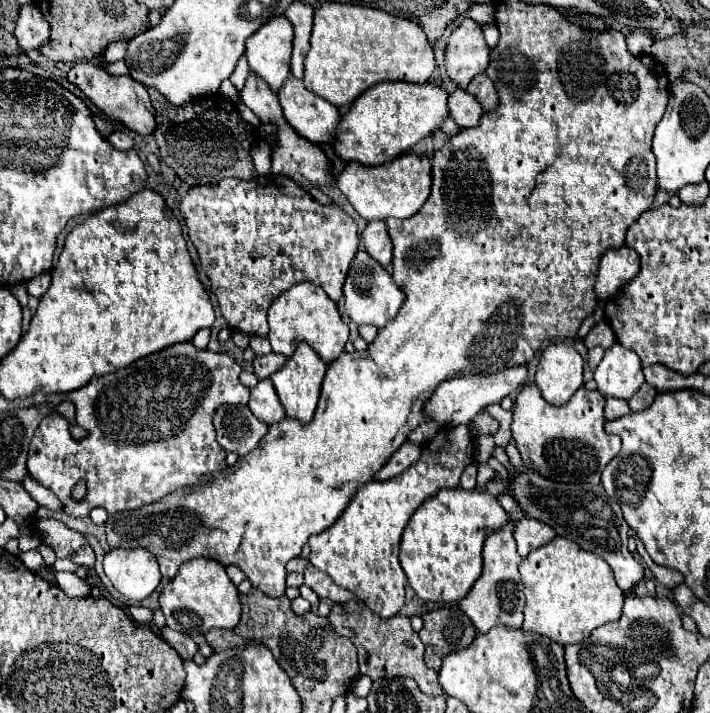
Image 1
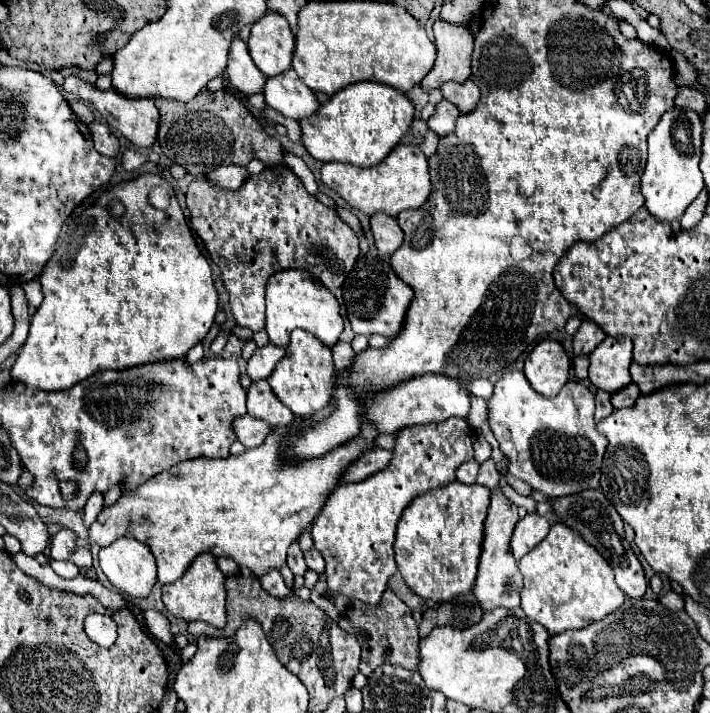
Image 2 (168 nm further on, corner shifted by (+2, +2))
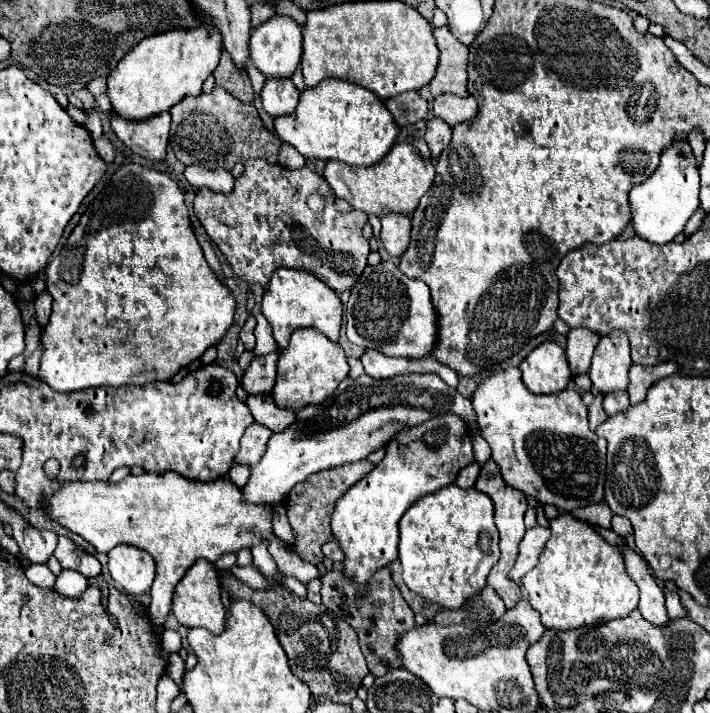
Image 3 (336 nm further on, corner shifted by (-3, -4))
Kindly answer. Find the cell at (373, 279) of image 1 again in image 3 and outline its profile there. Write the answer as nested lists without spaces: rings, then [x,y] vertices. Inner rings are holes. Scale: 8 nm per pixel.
[[[382,261],[376,267],[368,265],[350,291],[350,299],[346,305],[346,337],[354,345],[360,345],[364,349],[376,349],[388,357],[422,359],[430,355],[438,341],[438,313],[432,307],[428,285],[424,281],[402,275],[402,271],[392,261]]]

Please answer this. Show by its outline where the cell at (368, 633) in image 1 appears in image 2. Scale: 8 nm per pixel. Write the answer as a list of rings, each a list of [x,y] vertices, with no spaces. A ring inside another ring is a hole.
[[[317,581],[315,589],[311,591],[311,601],[319,609],[323,609],[343,631],[357,637],[357,641],[361,643],[359,671],[363,675],[371,675],[383,663],[401,665],[411,671],[419,669],[419,629],[417,629],[417,623],[411,617],[411,609],[391,589],[387,589],[383,593],[383,601],[377,607],[373,607],[373,605],[363,605],[361,601],[349,599],[339,593],[331,593],[327,589],[325,581]]]

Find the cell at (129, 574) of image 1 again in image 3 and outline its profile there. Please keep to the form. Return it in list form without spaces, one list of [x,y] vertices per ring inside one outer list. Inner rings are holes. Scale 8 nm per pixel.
[[[116,545],[110,553],[108,569],[112,579],[124,587],[128,595],[142,595],[154,581],[154,559],[132,545]]]

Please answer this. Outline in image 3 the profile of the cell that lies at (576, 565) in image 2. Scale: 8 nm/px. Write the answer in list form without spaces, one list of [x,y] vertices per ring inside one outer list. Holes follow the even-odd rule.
[[[560,513],[550,521],[550,541],[540,563],[522,579],[530,605],[540,613],[544,627],[562,631],[584,625],[600,625],[620,619],[638,607],[638,587],[626,573],[624,557],[604,543],[594,527],[572,513]]]

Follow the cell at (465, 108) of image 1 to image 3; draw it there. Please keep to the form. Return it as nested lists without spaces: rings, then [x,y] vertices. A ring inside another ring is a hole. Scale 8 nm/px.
[[[430,119],[428,127],[426,127],[426,143],[432,151],[432,157],[440,157],[440,153],[444,151],[444,147],[450,143],[452,137],[452,129],[448,127],[448,123],[444,123],[442,119]]]

